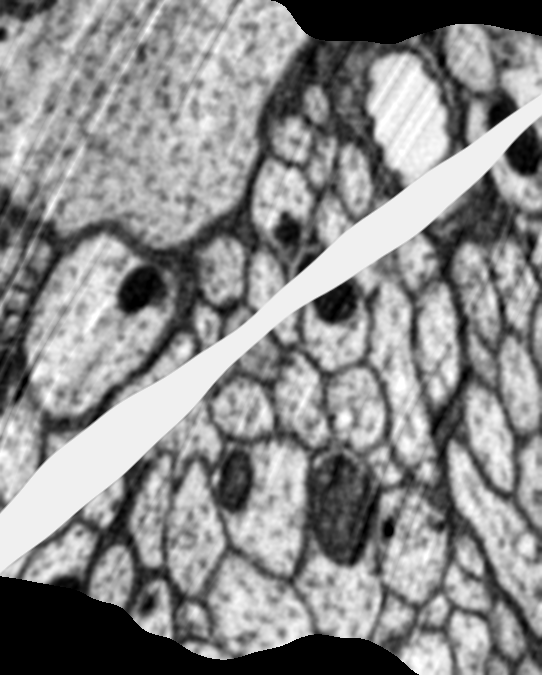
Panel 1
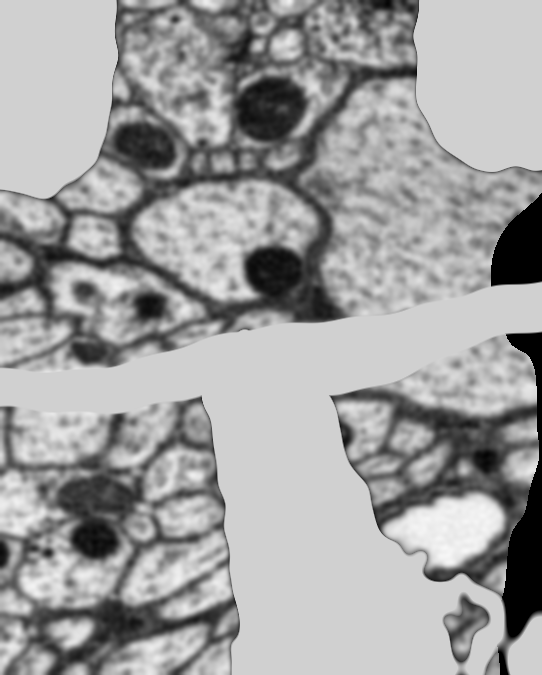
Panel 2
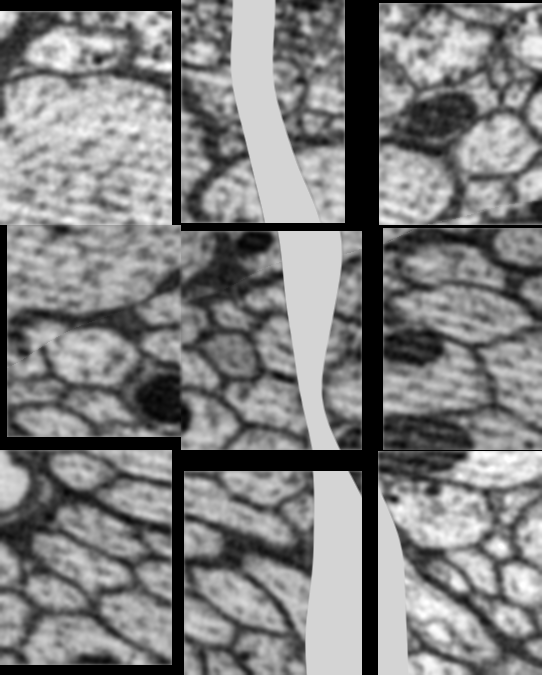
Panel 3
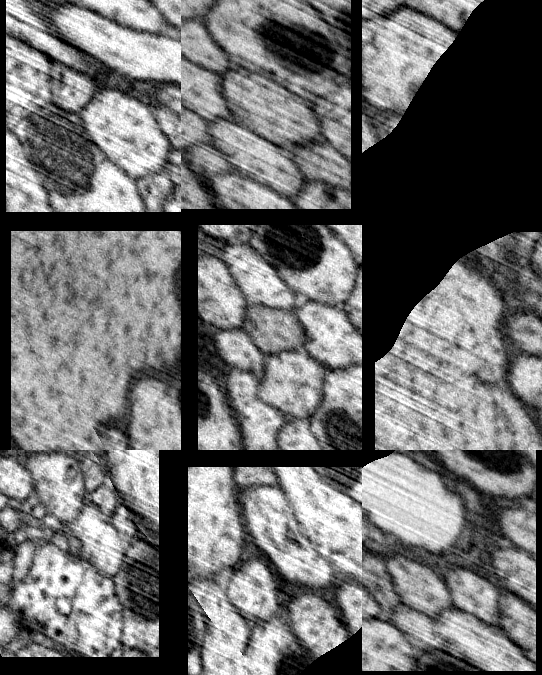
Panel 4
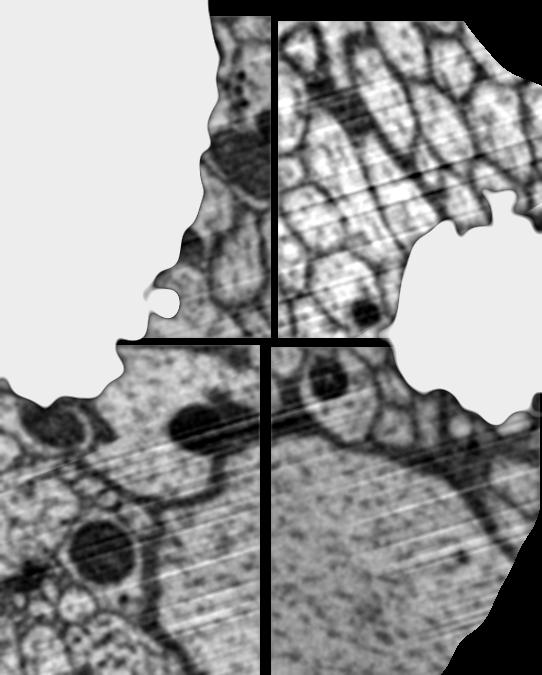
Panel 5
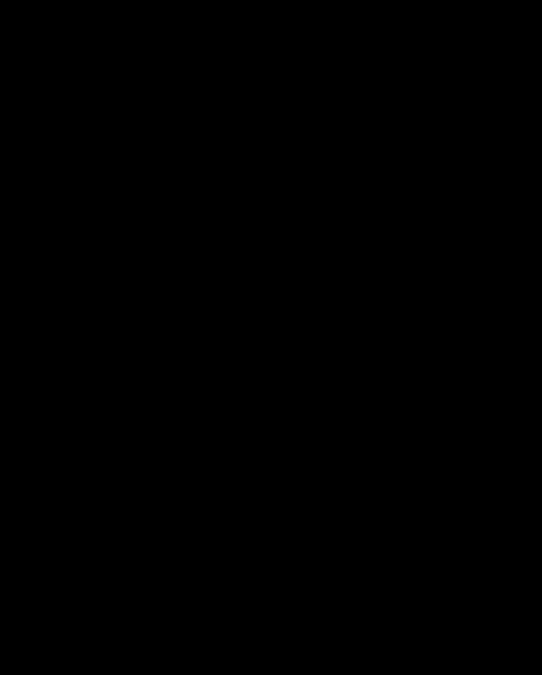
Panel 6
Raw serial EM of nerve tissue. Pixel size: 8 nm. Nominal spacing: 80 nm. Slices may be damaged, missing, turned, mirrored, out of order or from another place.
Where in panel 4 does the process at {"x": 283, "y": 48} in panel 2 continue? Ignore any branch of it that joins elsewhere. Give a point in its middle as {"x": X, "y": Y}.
{"x": 10, "y": 477}

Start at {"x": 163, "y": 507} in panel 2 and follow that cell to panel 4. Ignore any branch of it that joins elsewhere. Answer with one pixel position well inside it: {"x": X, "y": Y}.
{"x": 18, "y": 76}

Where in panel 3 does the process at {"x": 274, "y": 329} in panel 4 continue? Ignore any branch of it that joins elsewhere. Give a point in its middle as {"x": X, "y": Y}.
{"x": 234, "y": 354}

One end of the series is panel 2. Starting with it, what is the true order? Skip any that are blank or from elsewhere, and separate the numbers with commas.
2, 5, 1, 3, 4

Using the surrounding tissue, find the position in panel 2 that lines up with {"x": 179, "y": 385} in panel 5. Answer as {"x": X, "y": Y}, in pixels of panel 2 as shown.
{"x": 210, "y": 257}

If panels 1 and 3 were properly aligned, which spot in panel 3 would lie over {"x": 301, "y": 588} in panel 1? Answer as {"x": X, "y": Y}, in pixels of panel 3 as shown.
{"x": 508, "y": 415}

